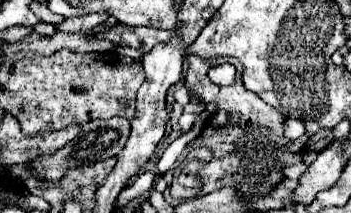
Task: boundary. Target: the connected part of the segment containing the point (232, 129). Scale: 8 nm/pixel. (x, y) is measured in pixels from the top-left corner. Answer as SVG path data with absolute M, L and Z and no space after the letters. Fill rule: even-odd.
M188 55L186 87L196 91L200 95L202 103L216 105L216 113L208 119L200 137L194 139L192 143L188 143L188 147L184 149L184 153L180 155L180 159L174 165L174 167L178 167L190 149L208 147L214 151L214 159L210 163L192 161L182 169L180 181L190 187L200 185L198 195L206 195L206 193L212 193L214 189L222 189L222 187L238 189L238 193L242 193L242 197L266 195L286 179L284 171L282 171L286 165L294 165L294 163L304 161L304 151L292 153L288 149L288 145L292 141L284 135L284 121L286 119L282 117L282 113L278 109L274 109L272 105L266 105L256 93L250 93L244 89L242 69L244 69L242 63L234 57L225 57L224 60L224 57L219 56L214 57L212 61L202 61L196 55ZM226 62L232 63L236 67L236 79L228 87L218 87L206 77L206 71L214 65Z

